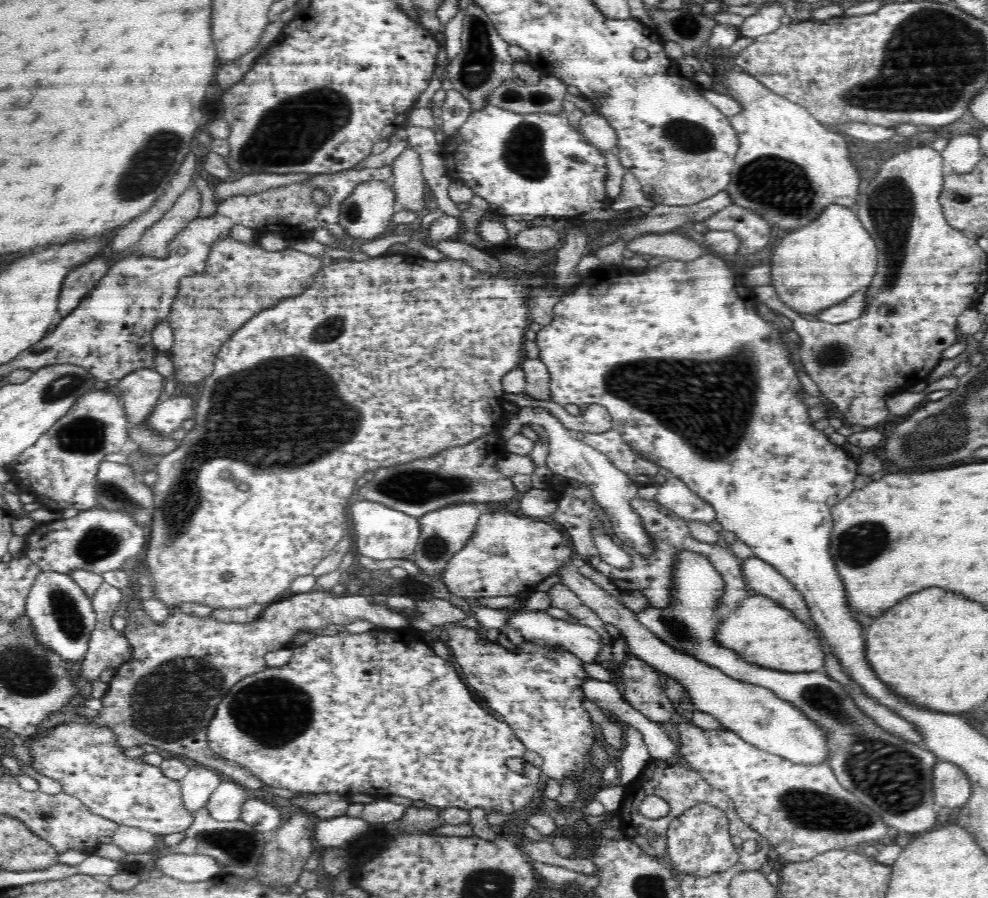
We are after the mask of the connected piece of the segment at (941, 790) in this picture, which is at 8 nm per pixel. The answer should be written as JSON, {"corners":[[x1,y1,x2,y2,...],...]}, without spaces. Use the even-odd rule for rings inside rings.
{"corners":[[946,760,936,762,933,770,933,797,937,808,962,807,972,794,968,775,957,765]]}

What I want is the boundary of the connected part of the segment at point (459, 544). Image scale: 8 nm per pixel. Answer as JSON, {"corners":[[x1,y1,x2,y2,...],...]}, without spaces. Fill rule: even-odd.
{"corners":[[459,504,446,506,422,515,418,518,421,527,417,550,411,557,414,564,421,568,421,575,413,576,414,582,422,586,433,597,448,600,467,613,473,611,470,601,448,591,442,581,442,572,452,556,468,547,468,542,476,530,481,514,482,512,478,510,476,504]]}

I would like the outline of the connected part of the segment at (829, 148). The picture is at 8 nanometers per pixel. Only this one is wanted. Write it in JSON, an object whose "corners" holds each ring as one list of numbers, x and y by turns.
{"corners":[[736,64,726,67,720,76,727,95,741,106,738,114,729,117,730,123,738,133,740,143,730,184,726,188,726,193,732,197,732,203,762,215,771,226,777,225,781,229,790,228,784,232,802,228,804,224,816,220,822,214,822,210,831,204,850,208,855,206,860,196,858,194,860,174,849,158,845,134,822,124,806,108,778,96]]}

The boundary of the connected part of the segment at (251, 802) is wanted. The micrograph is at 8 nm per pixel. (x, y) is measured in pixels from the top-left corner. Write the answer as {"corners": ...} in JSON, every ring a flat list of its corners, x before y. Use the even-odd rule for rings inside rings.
{"corners":[[250,797,242,804,241,820,261,833,268,833,273,828,280,826,282,817,285,815,286,811,269,799]]}

